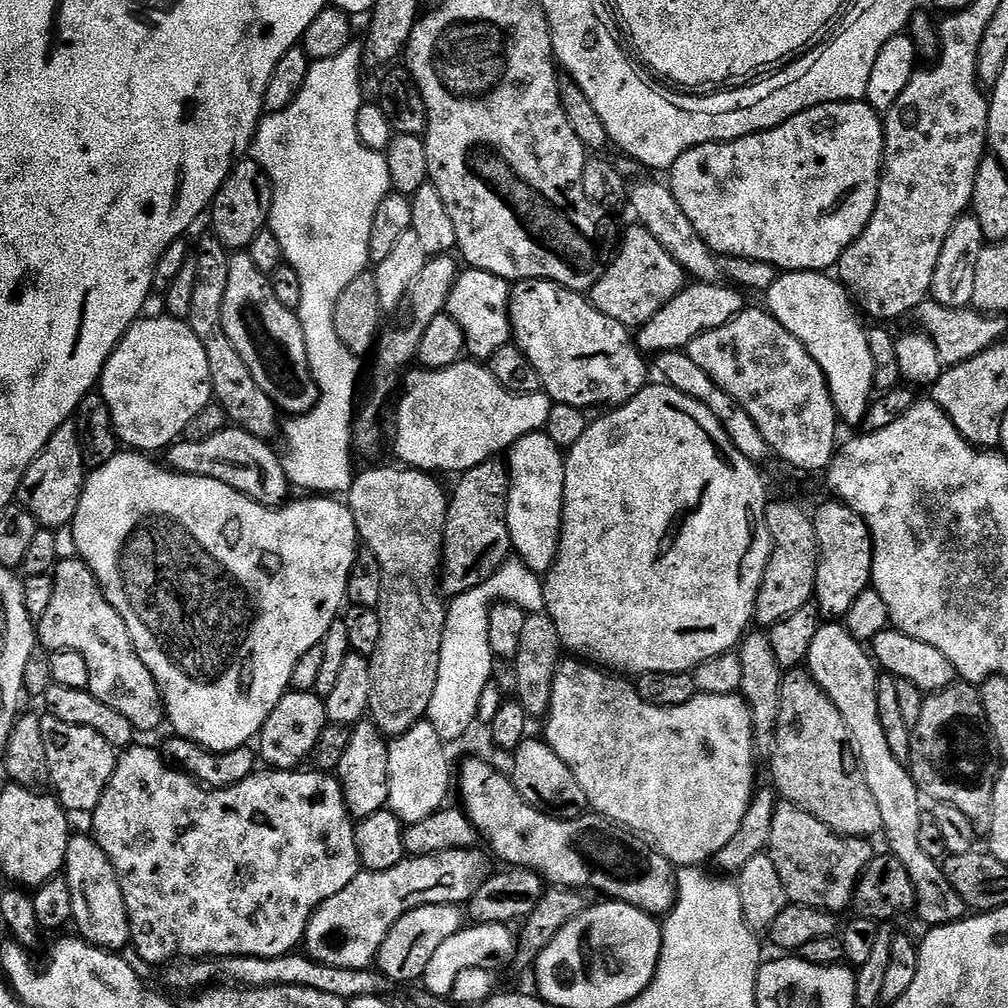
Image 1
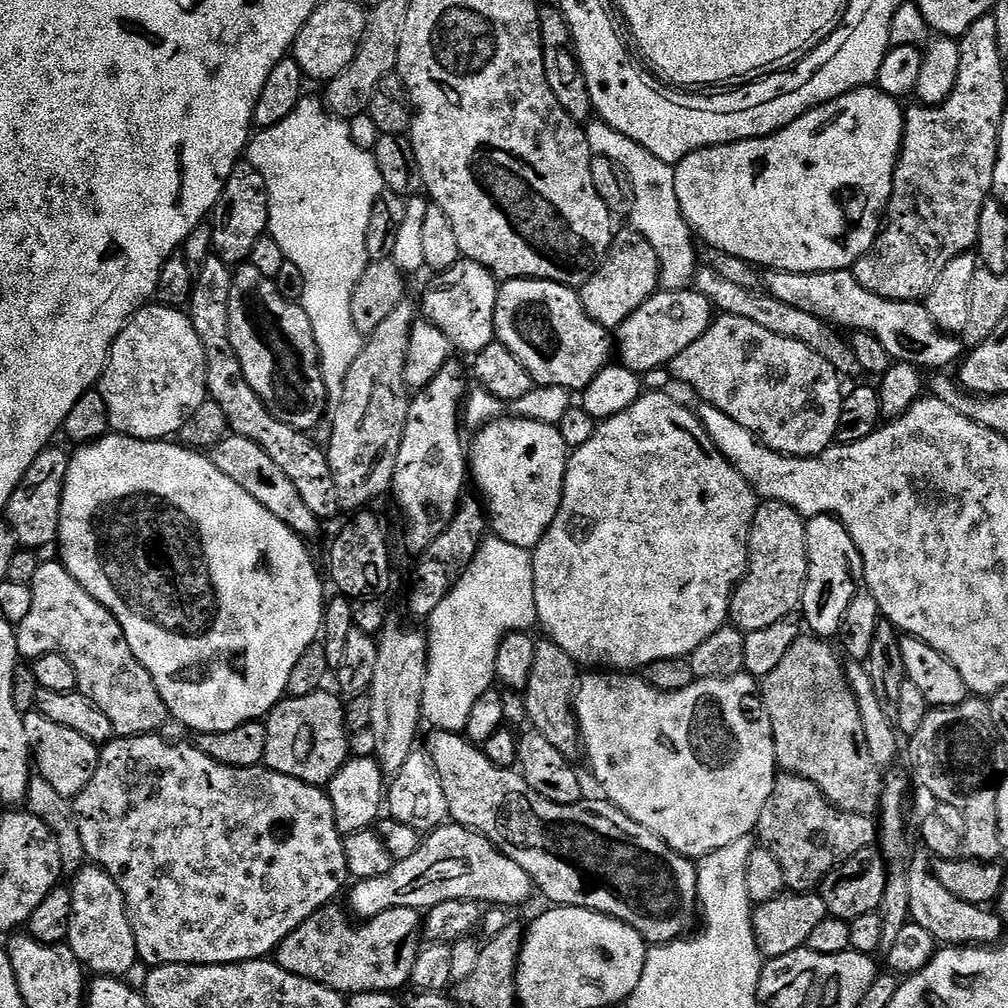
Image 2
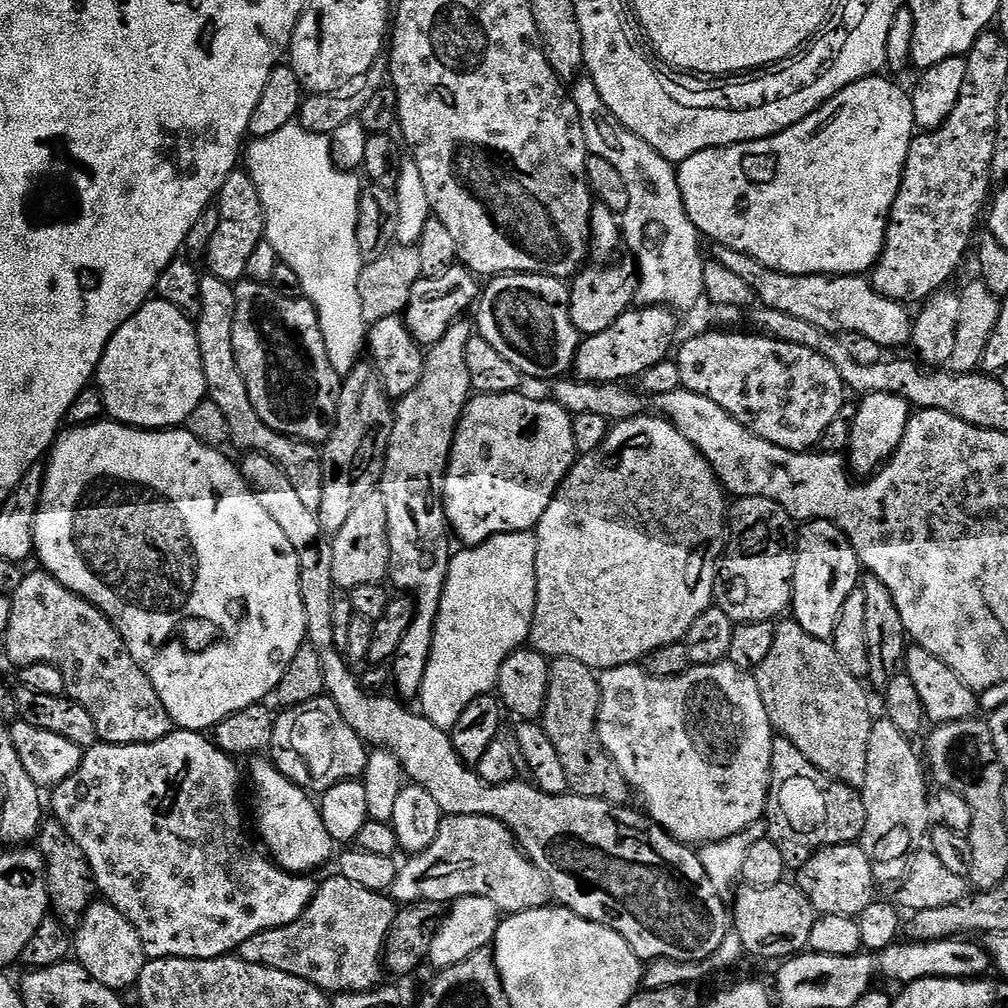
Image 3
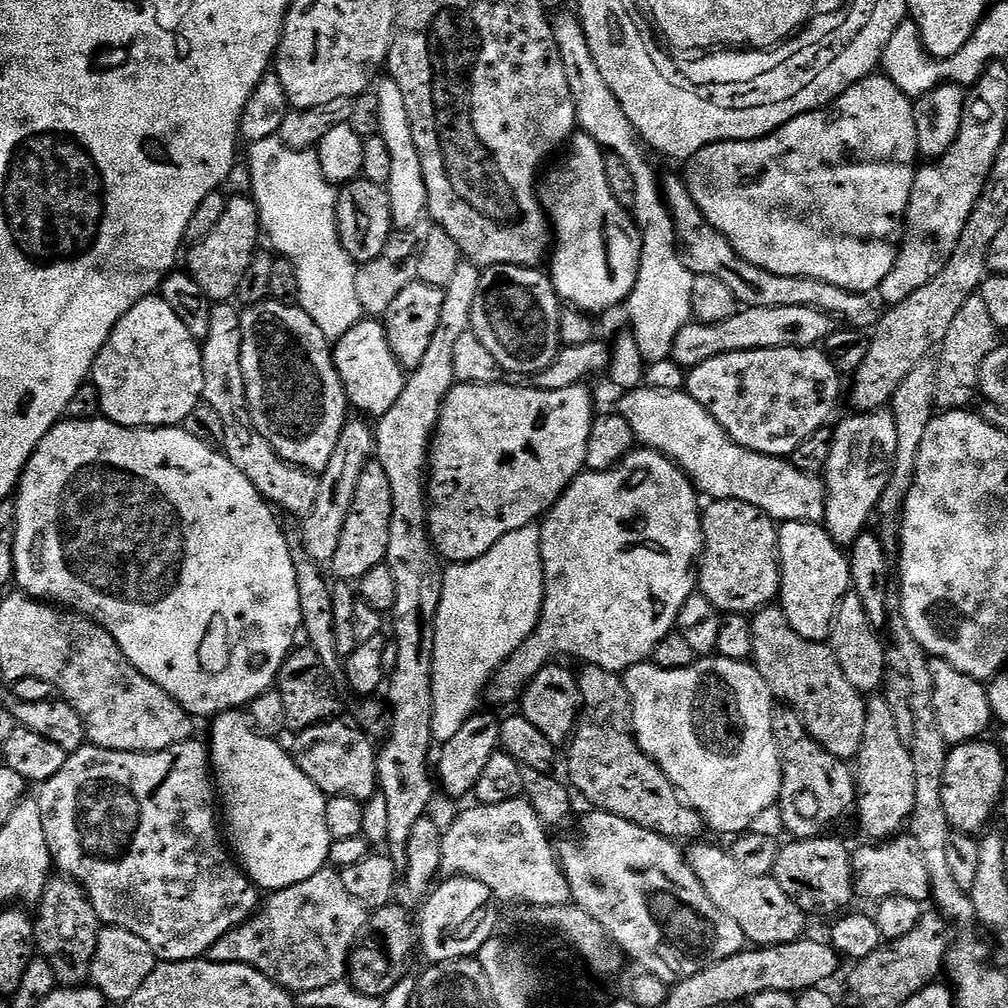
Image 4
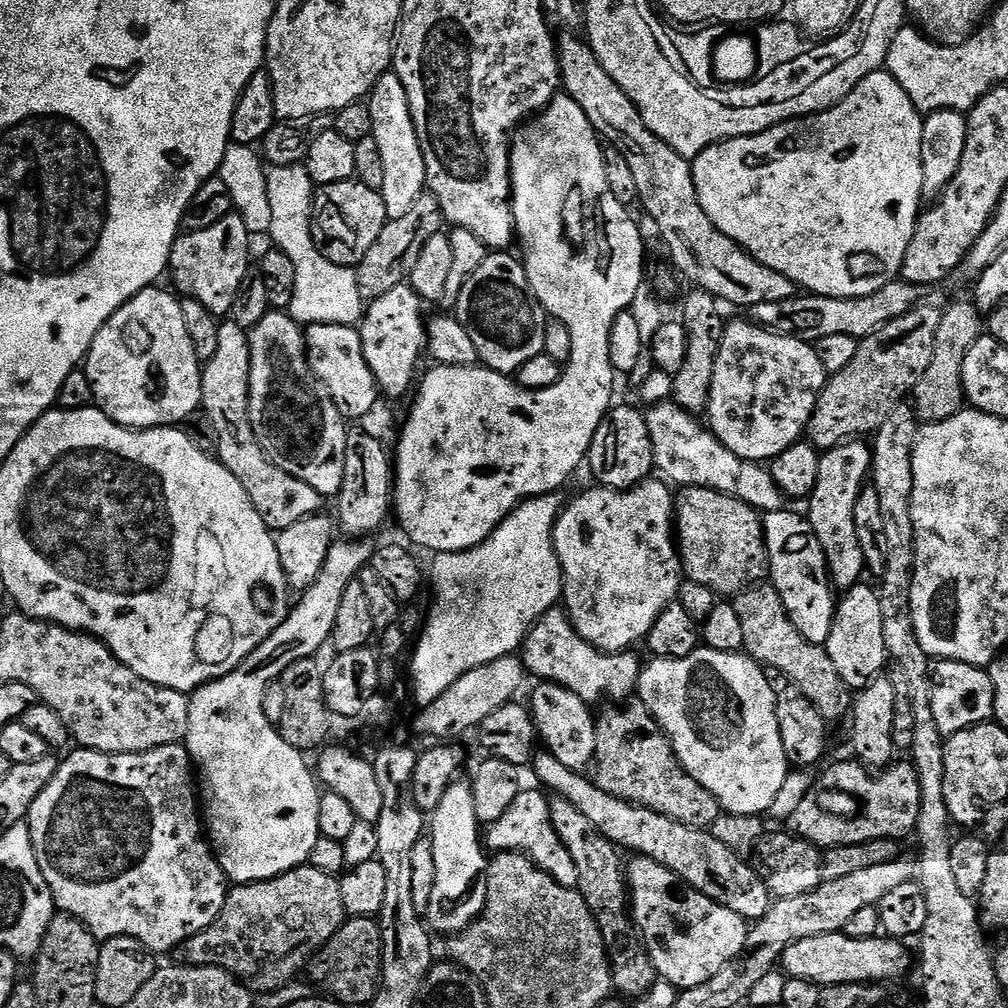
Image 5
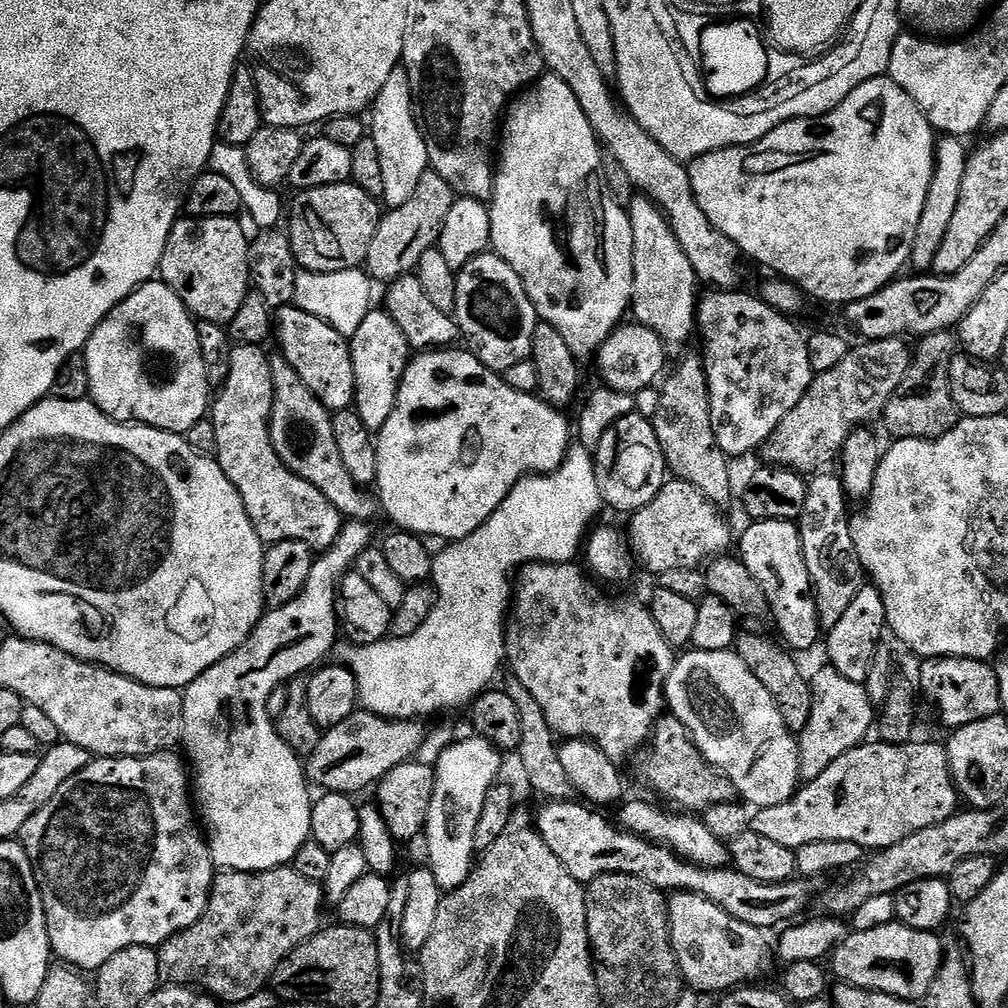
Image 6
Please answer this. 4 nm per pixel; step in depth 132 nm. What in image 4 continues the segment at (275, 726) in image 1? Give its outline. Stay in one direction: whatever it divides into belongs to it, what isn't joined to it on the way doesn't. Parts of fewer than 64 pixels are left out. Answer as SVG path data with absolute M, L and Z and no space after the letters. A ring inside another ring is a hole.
M333 718L322 724L315 724L307 733L308 745L298 755L300 772L306 774L325 796L345 796L351 800L366 801L377 795L376 753L377 745L368 733L361 732L351 723L343 724L340 718Z

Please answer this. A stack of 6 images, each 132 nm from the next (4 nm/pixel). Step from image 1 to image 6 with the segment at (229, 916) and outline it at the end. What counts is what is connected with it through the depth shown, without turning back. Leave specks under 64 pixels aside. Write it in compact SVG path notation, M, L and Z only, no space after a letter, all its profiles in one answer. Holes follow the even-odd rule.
M167 751L156 752L153 756L93 759L82 771L74 774L74 778L62 782L62 786L58 786L58 794L54 794L54 798L50 798L50 802L46 802L46 806L42 806L38 814L31 816L26 826L22 826L18 839L30 858L36 883L40 885L50 946L57 961L70 964L77 970L85 970L84 968L99 970L106 962L110 962L110 958L114 958L114 954L130 946L159 949L160 945L167 942L175 932L194 926L194 922L198 922L198 918L208 908L208 896L212 893L214 879L212 851L208 849L208 841L198 827L198 816L194 811L193 797L190 795L190 776L186 771L185 761L183 759L180 761L178 757L172 755L176 754Z

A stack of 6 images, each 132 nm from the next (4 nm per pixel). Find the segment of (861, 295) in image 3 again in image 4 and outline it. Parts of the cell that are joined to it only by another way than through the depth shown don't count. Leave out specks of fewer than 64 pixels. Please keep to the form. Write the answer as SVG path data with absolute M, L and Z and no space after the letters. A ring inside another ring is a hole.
M683 175L664 176L662 180L662 191L664 203L668 206L668 213L672 215L674 230L676 231L676 243L680 250L682 262L692 271L692 275L709 276L718 278L730 289L730 294L734 294L741 305L750 308L777 308L778 306L806 306L814 308L817 312L826 312L837 321L845 320L845 325L851 326L856 330L871 329L877 323L878 311L872 305L873 297L862 292L847 292L838 286L830 286L830 282L818 282L810 278L798 278L797 276L783 276L782 274L770 274L770 270L762 270L762 266L754 266L754 262L746 262L730 246L728 239L720 233L714 226L710 226L708 221L701 216L698 206L688 189L688 181Z

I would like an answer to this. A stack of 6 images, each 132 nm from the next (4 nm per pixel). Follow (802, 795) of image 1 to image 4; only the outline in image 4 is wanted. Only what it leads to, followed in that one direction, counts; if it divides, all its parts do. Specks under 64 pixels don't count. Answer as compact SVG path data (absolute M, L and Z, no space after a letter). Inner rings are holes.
M765 606L751 617L752 621L752 654L756 668L766 678L773 697L777 701L785 700L791 711L797 712L804 720L804 725L815 740L827 752L837 756L839 760L848 762L859 756L862 738L866 734L866 714L868 705L865 697L846 682L842 670L836 667L836 657L831 655L823 643L804 640L802 634L790 626L786 614L778 606Z

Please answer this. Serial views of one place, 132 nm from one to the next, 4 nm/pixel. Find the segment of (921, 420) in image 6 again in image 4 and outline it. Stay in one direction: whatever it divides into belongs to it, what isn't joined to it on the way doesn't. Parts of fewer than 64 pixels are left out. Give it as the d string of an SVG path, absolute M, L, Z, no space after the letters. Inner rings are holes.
M979 294L972 296L958 310L954 322L950 322L950 330L946 334L940 356L940 364L936 368L936 399L944 410L964 410L969 407L972 395L977 395L980 387L980 371L982 362L998 347L998 329L994 326L994 318L986 310L986 302L982 302Z

